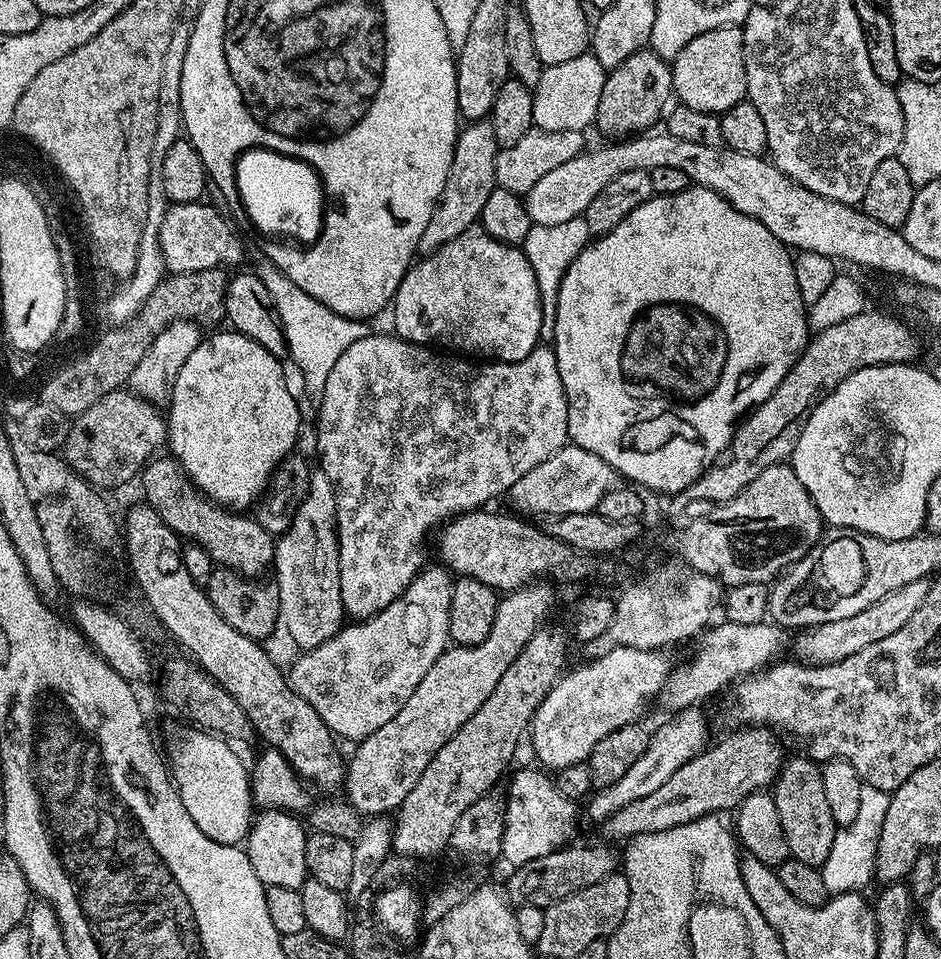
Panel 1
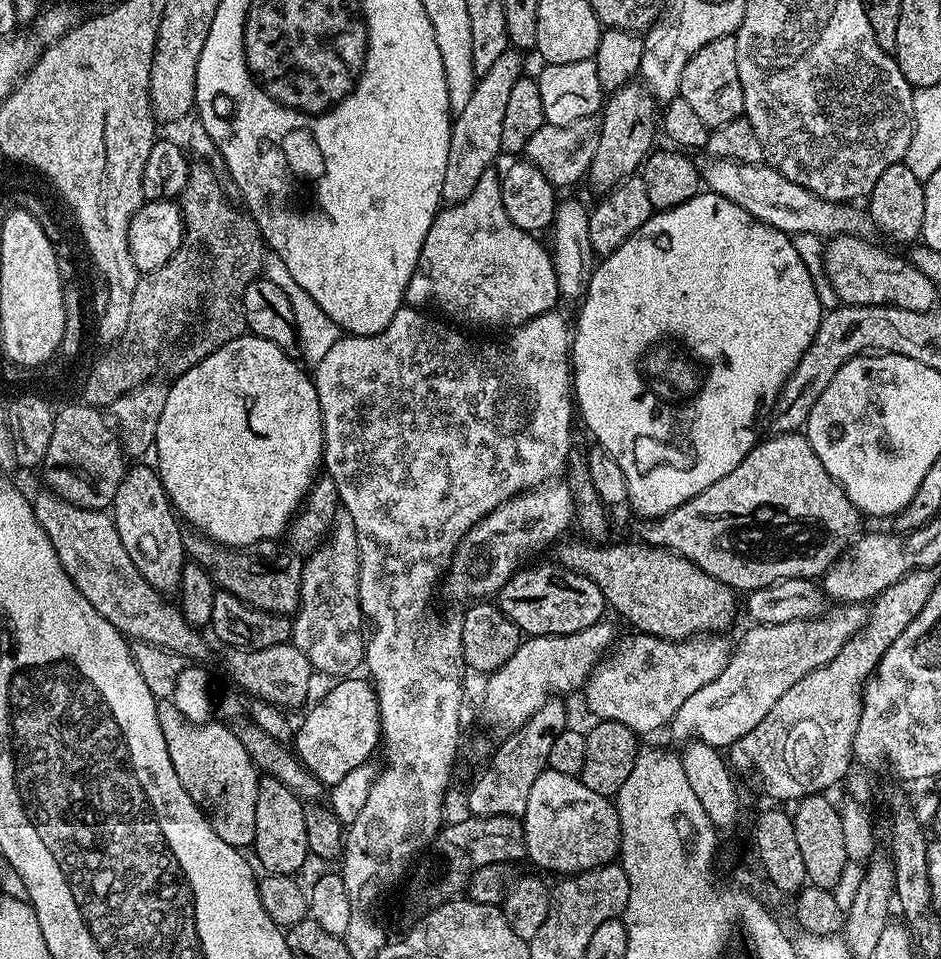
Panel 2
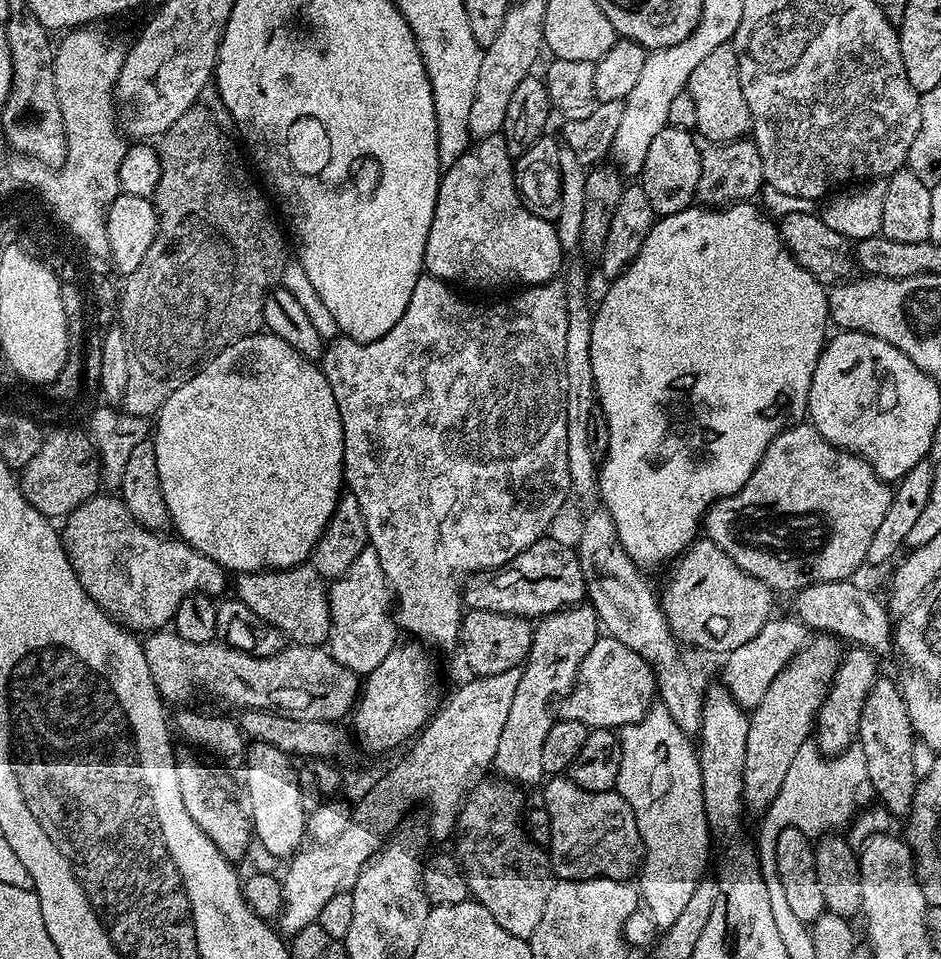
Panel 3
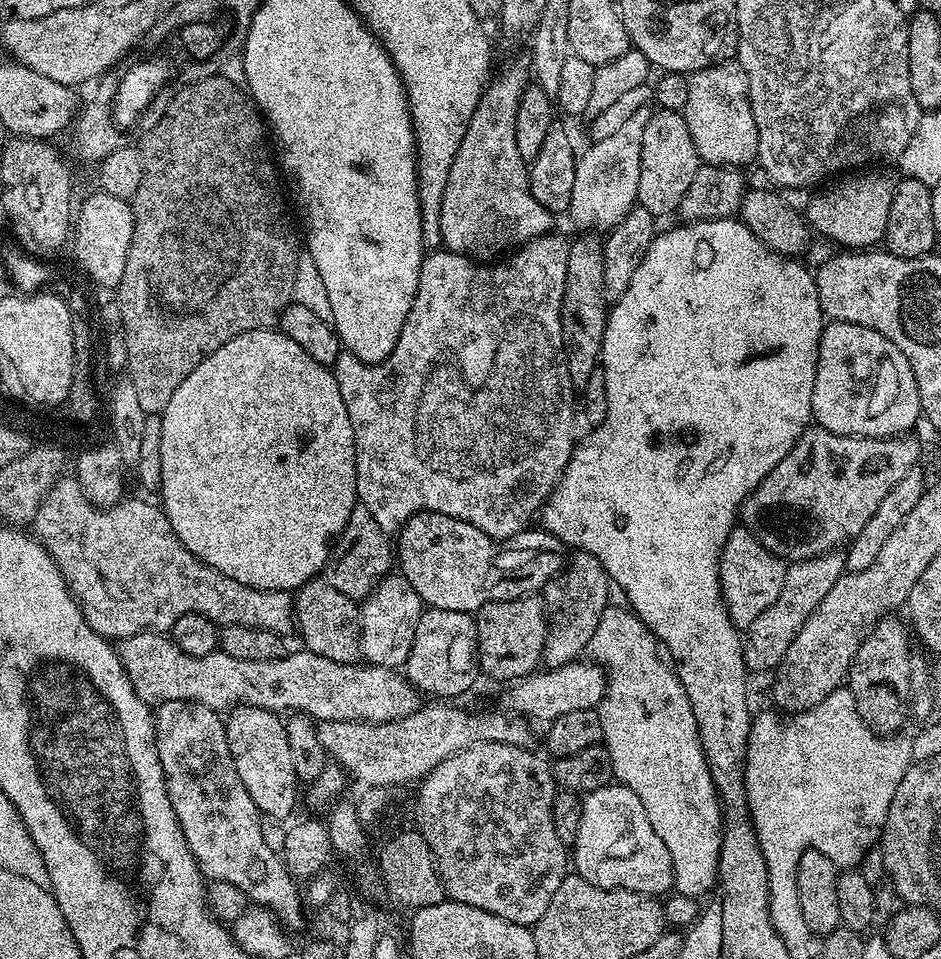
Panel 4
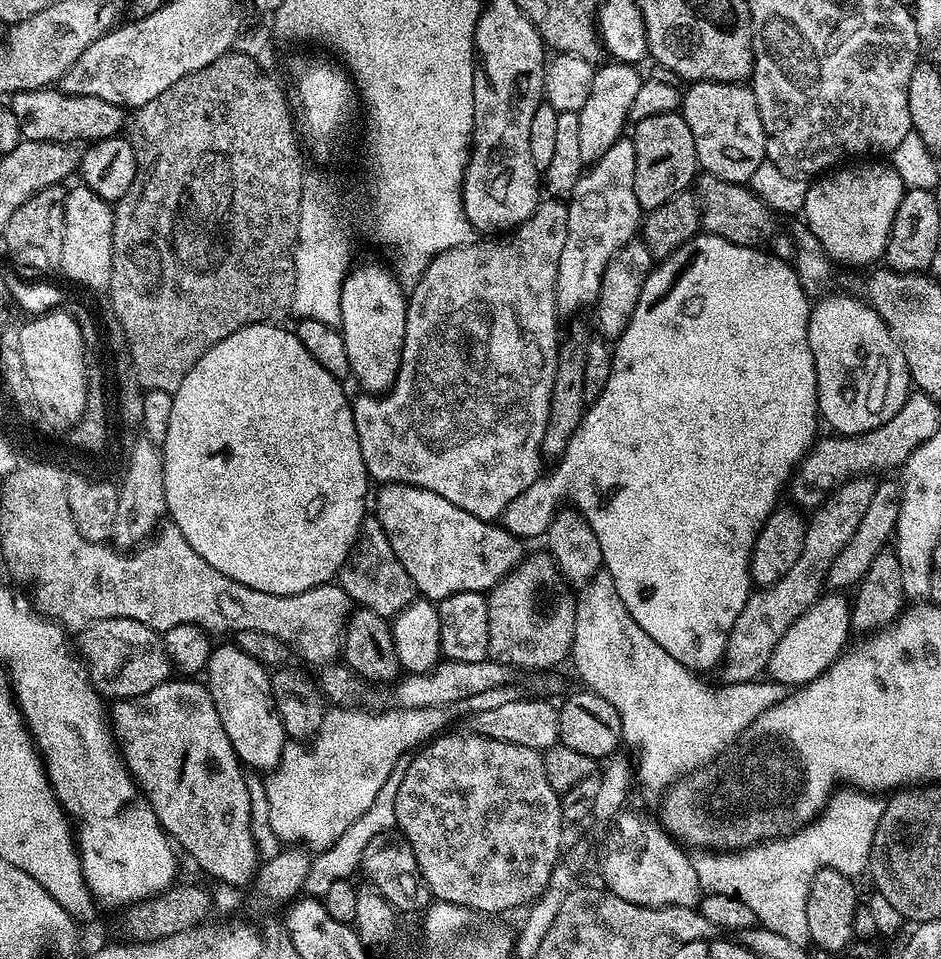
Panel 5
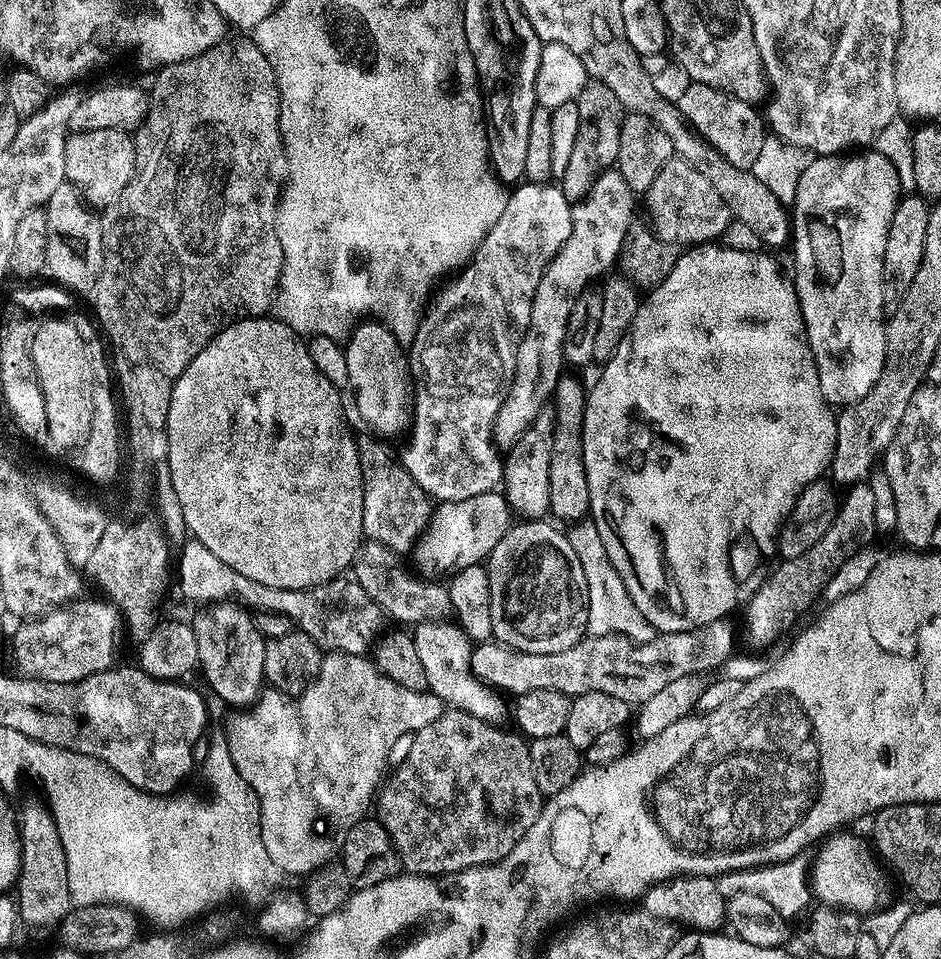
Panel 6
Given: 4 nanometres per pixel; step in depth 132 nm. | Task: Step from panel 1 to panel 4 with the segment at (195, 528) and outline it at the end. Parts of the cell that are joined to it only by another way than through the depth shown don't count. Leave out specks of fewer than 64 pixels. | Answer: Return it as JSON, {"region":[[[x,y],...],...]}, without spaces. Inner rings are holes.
{"region":[[[322,578],[307,580],[299,588],[294,596],[294,624],[300,628],[300,636],[304,639],[303,647],[307,651],[318,654],[322,658],[330,658],[334,662],[343,664],[354,664],[361,659],[360,654],[360,609],[357,601],[346,598],[346,594],[338,594],[330,582]]]}

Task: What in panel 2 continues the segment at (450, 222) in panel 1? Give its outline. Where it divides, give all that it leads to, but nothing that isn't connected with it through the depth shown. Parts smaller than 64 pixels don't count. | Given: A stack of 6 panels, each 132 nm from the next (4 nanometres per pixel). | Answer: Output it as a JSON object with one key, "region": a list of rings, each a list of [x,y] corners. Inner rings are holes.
{"region":[[[516,50],[504,52],[502,58],[498,58],[494,66],[477,79],[468,105],[455,113],[450,134],[450,158],[446,158],[446,178],[442,178],[442,201],[445,205],[462,202],[462,198],[478,186],[478,178],[493,167],[496,156],[501,155],[502,121],[506,118],[506,106],[510,103],[514,82],[518,82],[526,72],[520,56],[523,55]]]}

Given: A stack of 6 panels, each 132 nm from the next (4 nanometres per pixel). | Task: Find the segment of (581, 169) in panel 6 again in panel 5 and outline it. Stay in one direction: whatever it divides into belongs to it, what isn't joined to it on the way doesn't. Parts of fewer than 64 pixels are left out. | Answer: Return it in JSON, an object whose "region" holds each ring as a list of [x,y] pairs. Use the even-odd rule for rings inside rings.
{"region":[[[615,62],[601,63],[594,74],[594,82],[590,86],[590,94],[586,97],[586,106],[582,106],[579,127],[579,149],[585,165],[592,165],[614,142],[620,140],[624,135],[624,124],[629,123],[628,110],[630,102],[634,102],[634,96],[642,83],[641,77],[631,76],[634,72],[631,64],[617,64]]]}

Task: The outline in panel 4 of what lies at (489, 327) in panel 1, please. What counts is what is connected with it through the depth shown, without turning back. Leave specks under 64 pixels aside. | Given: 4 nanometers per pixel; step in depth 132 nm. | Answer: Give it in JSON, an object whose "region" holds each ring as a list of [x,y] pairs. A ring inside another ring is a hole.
{"region":[[[508,64],[498,72],[489,79],[466,126],[466,134],[462,134],[458,154],[454,154],[454,162],[450,166],[450,178],[446,178],[440,211],[440,239],[443,247],[449,252],[470,256],[477,262],[488,262],[501,254],[511,253],[520,245],[545,236],[554,228],[553,213],[548,212],[546,206],[542,206],[542,202],[534,198],[534,194],[530,194],[528,164],[522,154],[518,154],[518,137],[514,134],[514,122],[518,122],[518,106],[522,102],[524,89],[530,83],[529,69],[525,65],[523,68],[520,64]]]}

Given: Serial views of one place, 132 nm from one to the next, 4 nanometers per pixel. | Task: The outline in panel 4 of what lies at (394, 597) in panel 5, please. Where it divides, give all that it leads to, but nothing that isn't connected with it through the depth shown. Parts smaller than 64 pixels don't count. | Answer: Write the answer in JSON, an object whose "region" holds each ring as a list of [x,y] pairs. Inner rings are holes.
{"region":[[[357,503],[356,509],[350,514],[348,525],[340,531],[336,543],[332,545],[332,553],[324,564],[322,579],[330,582],[338,594],[346,594],[346,598],[357,602],[367,600],[380,579],[393,571],[394,544],[388,540],[391,540],[389,533],[378,526],[374,514],[370,514],[364,504]]]}

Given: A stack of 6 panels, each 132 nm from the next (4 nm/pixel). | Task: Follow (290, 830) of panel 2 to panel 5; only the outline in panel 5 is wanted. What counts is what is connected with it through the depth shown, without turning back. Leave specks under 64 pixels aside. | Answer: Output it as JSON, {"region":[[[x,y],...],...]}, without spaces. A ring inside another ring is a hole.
{"region":[[[217,643],[212,650],[206,669],[206,687],[214,698],[218,718],[222,718],[222,730],[234,746],[234,754],[245,769],[267,774],[278,766],[286,743],[284,727],[272,697],[272,678],[269,669],[257,660],[252,660],[235,643]],[[232,656],[232,664],[228,664]]]}

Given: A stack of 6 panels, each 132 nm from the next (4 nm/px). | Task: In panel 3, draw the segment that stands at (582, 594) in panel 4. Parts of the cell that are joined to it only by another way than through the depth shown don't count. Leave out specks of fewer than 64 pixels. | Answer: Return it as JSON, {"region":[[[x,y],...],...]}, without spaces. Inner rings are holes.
{"region":[[[587,602],[552,612],[533,627],[528,659],[522,665],[518,690],[514,690],[510,715],[502,725],[498,750],[492,759],[492,768],[497,777],[517,786],[539,785],[545,779],[546,773],[542,770],[542,745],[546,742],[546,734],[550,734],[554,705],[572,691],[582,660],[601,636],[600,619]]]}

